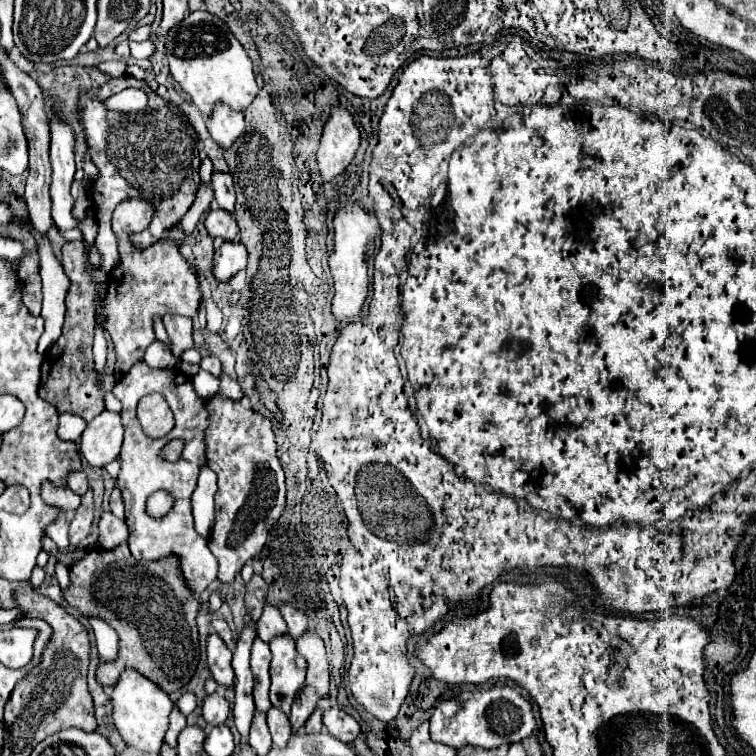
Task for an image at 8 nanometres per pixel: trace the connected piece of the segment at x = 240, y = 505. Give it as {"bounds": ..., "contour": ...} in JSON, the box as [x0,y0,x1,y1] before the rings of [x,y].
{"bounds":[206,398,286,584],"contour":[[[212,398],[208,410],[210,428],[206,430],[206,454],[208,466],[218,476],[216,522],[208,548],[218,560],[218,580],[232,584],[242,566],[260,554],[272,524],[282,516],[286,506],[286,484],[284,470],[276,456],[272,422],[266,416],[224,398]]]}

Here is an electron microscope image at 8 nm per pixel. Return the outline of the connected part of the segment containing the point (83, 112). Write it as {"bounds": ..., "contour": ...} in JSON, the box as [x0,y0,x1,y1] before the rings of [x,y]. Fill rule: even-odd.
{"bounds":[78,74,200,274],"contour":[[[128,74],[112,78],[110,82],[98,88],[80,92],[78,114],[80,114],[82,130],[86,134],[90,158],[98,168],[98,176],[90,184],[90,198],[94,202],[94,216],[100,228],[96,238],[96,248],[102,256],[100,270],[108,274],[114,266],[118,266],[120,260],[118,240],[110,228],[110,220],[114,208],[124,198],[138,196],[148,200],[156,208],[154,220],[148,226],[148,230],[132,236],[132,244],[136,248],[152,246],[154,242],[158,242],[164,236],[164,232],[176,226],[180,218],[188,212],[200,186],[198,136],[194,128],[188,124],[186,116],[174,104],[164,102],[156,92],[148,88],[144,80],[138,80]],[[124,88],[142,88],[148,94],[148,106],[144,112],[140,110],[140,112],[124,114],[124,112],[108,110],[104,106],[110,94],[118,94]]]}

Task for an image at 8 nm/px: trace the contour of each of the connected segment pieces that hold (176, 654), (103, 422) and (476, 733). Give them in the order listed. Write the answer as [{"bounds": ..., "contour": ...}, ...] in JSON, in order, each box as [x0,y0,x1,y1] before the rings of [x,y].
[{"bounds":[62,542,200,694],"contour":[[[124,542],[116,550],[92,548],[84,554],[84,558],[76,560],[68,570],[70,570],[70,586],[62,590],[64,600],[86,616],[102,618],[106,624],[110,624],[118,632],[118,638],[120,638],[120,650],[116,660],[100,662],[96,668],[96,680],[102,686],[114,686],[120,678],[120,672],[126,668],[138,670],[168,694],[180,690],[184,684],[190,682],[200,658],[198,628],[196,628],[196,614],[200,604],[186,588],[186,582],[180,576],[176,558],[170,556],[158,562],[134,560],[128,550],[128,544]]]},{"bounds":[78,410,124,466],"contour":[[[104,410],[84,430],[78,442],[78,452],[90,466],[104,466],[118,458],[122,448],[124,428],[120,414]]]},{"bounds":[430,684,536,750],"contour":[[[496,684],[490,690],[462,692],[458,698],[442,702],[434,708],[430,718],[430,734],[434,742],[462,748],[462,746],[480,746],[486,750],[498,748],[502,744],[522,742],[532,736],[536,720],[532,716],[532,704],[526,702],[514,688]]]}]

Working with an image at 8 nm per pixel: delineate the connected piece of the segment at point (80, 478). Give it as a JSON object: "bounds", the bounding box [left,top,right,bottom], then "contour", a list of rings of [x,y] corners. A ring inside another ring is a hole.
{"bounds":[68,470,88,496],"contour":[[[82,470],[74,472],[68,476],[68,488],[78,494],[78,496],[84,496],[86,490],[88,490],[88,480],[86,480],[86,474]]]}

